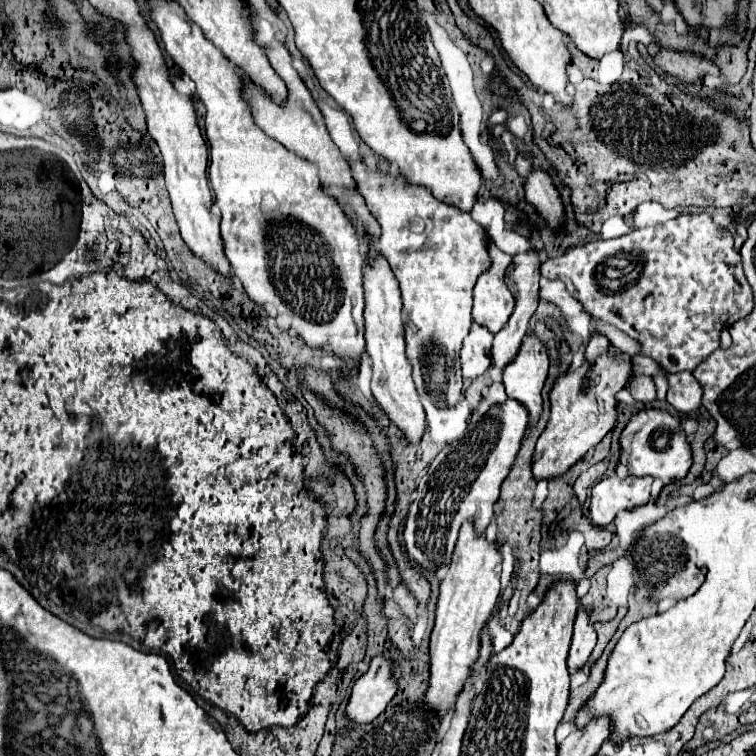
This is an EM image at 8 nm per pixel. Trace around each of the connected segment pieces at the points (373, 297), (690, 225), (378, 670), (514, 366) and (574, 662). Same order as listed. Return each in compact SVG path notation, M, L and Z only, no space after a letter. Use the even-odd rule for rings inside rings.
M376 254L374 262L368 262L364 256L364 320L366 320L366 352L372 360L372 394L380 408L386 412L390 424L394 424L406 442L418 444L426 430L426 412L422 408L420 396L414 388L410 360L406 358L406 340L404 340L404 326L402 326L402 300L398 280L394 278L386 258Z
M682 214L682 216L676 216L672 220L668 220L666 224L658 224L654 228L644 228L644 230L636 230L636 232L630 232L626 236L620 236L620 238L614 238L614 240L596 240L596 242L588 242L584 246L574 246L570 248L564 256L560 258L550 258L546 262L540 264L540 274L548 280L556 280L560 278L566 286L568 286L568 292L584 306L584 310L592 316L592 318L600 318L600 320L608 320L612 326L620 328L622 332L626 332L630 338L636 338L640 344L642 344L642 352L644 356L650 356L654 358L662 368L666 368L668 372L682 372L682 370L694 370L694 366L698 366L698 362L702 362L702 358L708 358L718 346L720 346L720 332L722 328L728 326L728 320L730 324L734 324L736 320L748 316L754 308L754 302L752 302L752 288L748 284L748 280L744 278L744 272L742 272L742 262L740 262L740 254L734 250L734 238L720 230L712 218L708 214Z
M372 658L370 670L354 682L352 694L346 704L346 718L354 724L366 724L378 718L392 696L398 690L398 684L392 680L392 662L388 658Z
M528 334L518 356L504 370L506 394L508 398L514 398L526 406L530 424L538 422L542 414L542 388L548 376L548 364L544 344L534 334Z
M580 612L574 622L574 634L572 634L572 644L568 652L568 668L580 670L588 662L594 646L596 646L596 632L588 624L588 614Z

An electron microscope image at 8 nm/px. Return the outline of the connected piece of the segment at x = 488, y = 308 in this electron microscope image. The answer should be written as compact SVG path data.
M486 236L486 248L492 260L490 270L480 274L474 286L474 308L472 318L490 328L492 332L502 330L514 310L514 296L504 282L506 268L512 262L510 254L504 254L490 236Z

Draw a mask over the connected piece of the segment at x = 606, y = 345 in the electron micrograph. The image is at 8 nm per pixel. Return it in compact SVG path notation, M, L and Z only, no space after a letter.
M594 332L592 338L590 338L590 342L586 344L586 352L584 352L584 354L586 354L586 362L588 362L590 366L594 366L594 362L596 362L598 356L610 354L610 348L612 348L612 344L608 342L608 338L606 338L604 334Z

